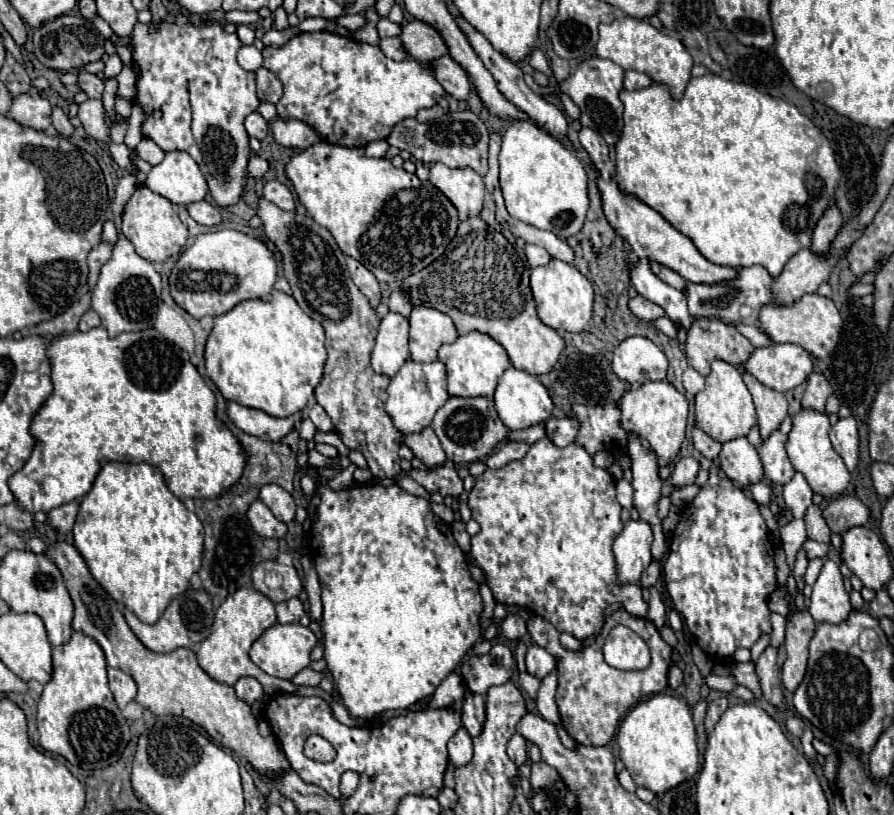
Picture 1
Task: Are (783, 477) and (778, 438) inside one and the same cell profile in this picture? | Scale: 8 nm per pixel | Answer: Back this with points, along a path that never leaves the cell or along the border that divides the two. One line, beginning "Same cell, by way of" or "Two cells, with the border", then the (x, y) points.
Same cell, by way of (779, 478)

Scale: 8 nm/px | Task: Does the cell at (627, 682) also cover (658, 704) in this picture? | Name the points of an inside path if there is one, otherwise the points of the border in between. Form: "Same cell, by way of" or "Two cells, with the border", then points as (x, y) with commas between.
Two cells, with the border (617, 732), (624, 716), (637, 703), (650, 698), (651, 695), (669, 691)

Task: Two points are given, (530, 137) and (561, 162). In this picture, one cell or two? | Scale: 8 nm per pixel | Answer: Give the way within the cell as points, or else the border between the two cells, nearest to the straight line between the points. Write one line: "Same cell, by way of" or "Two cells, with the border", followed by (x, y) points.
Same cell, by way of (542, 146), (555, 163)

